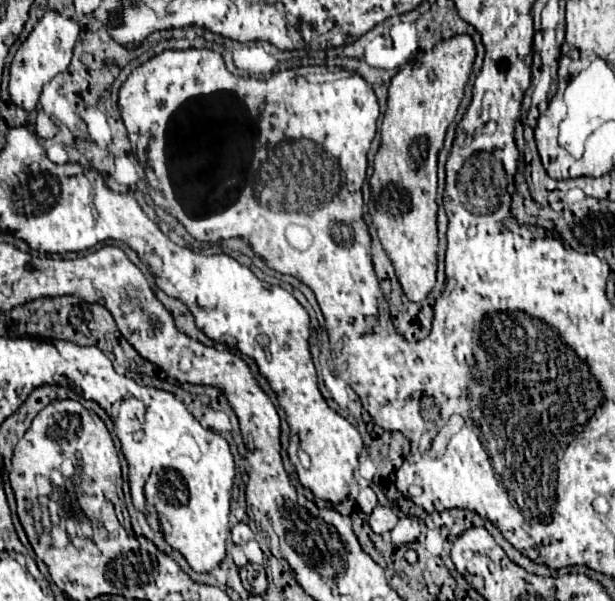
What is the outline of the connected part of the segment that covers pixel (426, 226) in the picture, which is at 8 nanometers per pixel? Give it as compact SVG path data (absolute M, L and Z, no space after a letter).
M467 34L453 36L439 42L433 50L421 54L407 62L389 84L387 110L381 124L381 146L373 160L371 186L371 218L377 228L383 250L395 266L397 280L405 296L413 302L421 302L435 286L437 272L437 152L443 146L447 126L453 122L459 102L463 98L463 88L471 76L475 60L475 44Z

